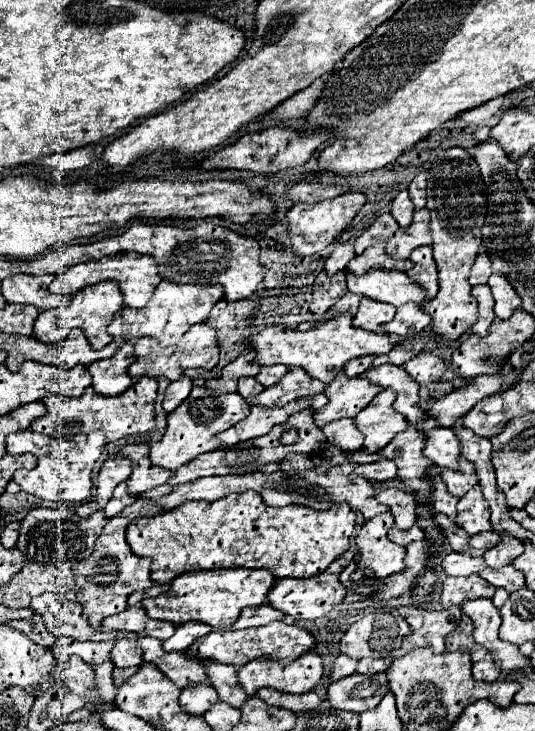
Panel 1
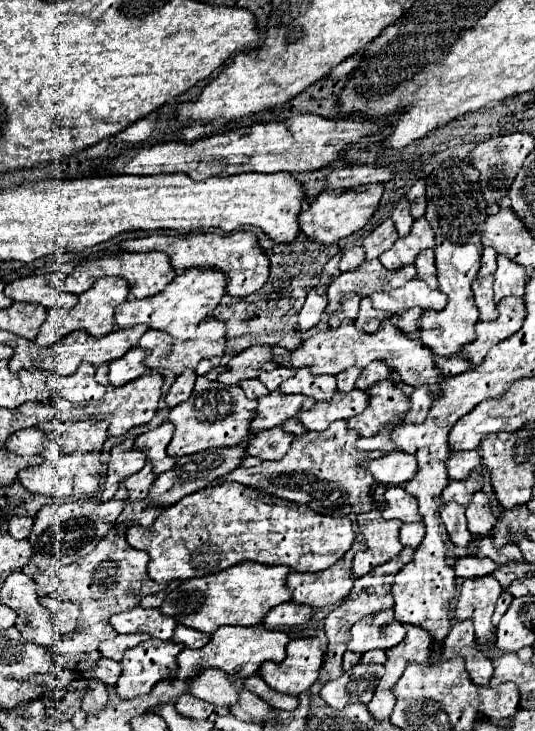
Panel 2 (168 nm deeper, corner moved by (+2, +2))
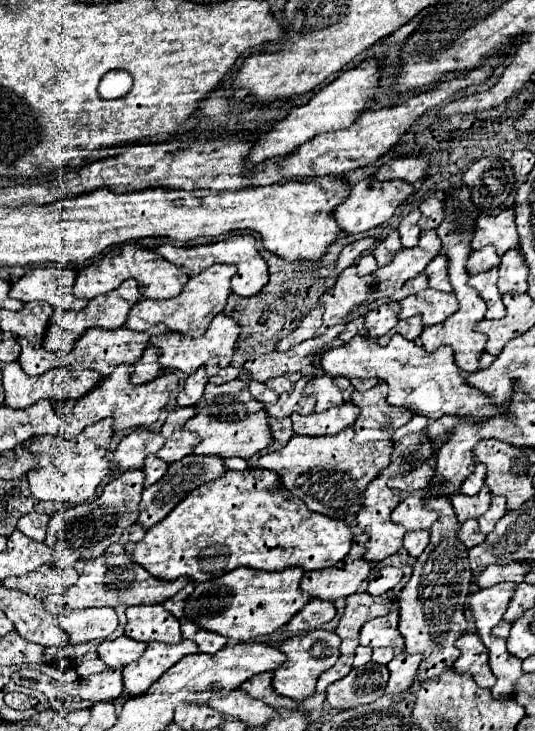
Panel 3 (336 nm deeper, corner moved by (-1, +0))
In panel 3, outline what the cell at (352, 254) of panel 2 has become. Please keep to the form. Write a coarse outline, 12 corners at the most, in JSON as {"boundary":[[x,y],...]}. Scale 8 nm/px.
{"boundary":[[367,252],[359,258],[355,268],[359,276],[377,270],[373,254]]}

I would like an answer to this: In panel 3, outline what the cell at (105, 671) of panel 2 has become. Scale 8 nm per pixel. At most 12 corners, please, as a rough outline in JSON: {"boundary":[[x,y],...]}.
{"boundary":[[99,658],[79,664],[79,676],[89,676],[107,670]]}

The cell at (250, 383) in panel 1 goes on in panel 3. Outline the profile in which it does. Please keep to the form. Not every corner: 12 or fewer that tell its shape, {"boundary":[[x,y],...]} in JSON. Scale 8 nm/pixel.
{"boundary":[[251,382],[249,392],[263,404],[277,402],[277,394],[261,382]]}

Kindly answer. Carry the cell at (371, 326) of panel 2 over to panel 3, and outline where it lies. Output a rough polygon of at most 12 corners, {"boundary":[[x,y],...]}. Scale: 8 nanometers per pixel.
{"boundary":[[397,302],[365,314],[367,334],[385,336],[397,322]]}

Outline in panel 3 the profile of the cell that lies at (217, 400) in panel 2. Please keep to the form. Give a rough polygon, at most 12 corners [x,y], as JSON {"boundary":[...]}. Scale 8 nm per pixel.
{"boundary":[[249,380],[207,384],[185,430],[193,454],[249,460],[267,448]]}

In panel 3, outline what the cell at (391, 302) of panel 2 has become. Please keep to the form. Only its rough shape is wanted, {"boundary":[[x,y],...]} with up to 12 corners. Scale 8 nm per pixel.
{"boundary":[[431,288],[399,302],[399,320],[421,314],[425,326],[459,308],[453,292]]}

